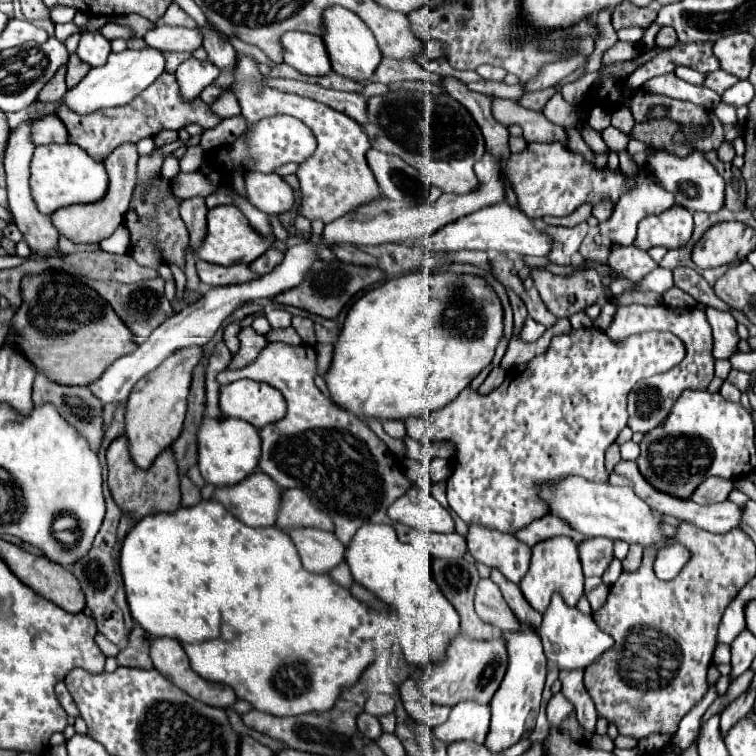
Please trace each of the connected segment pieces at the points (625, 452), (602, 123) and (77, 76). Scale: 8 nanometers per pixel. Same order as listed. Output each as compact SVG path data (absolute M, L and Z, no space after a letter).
M628 441L620 447L620 453L622 453L624 461L636 461L638 455L640 455L640 447L634 441Z
M592 105L592 111L590 111L590 119L588 119L590 127L596 129L596 131L602 131L604 127L610 125L610 113L602 107L602 105Z
M72 53L70 59L68 59L68 73L66 73L66 85L68 85L68 89L72 89L74 85L78 85L88 71L90 71L90 65L84 63L84 61L80 61L80 57L76 53Z

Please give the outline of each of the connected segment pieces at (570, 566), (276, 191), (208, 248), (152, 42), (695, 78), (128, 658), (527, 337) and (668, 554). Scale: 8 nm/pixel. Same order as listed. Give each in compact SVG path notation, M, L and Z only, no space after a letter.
M550 537L546 541L540 541L538 545L534 545L530 569L528 569L526 577L520 581L520 589L526 597L526 601L540 613L544 613L544 609L548 607L554 591L560 591L568 605L576 605L580 595L584 593L584 575L582 575L580 559L578 559L576 541L572 537Z
M250 173L246 193L248 201L268 215L280 215L294 207L294 189L276 173Z
M220 205L220 207L214 207L208 211L208 235L202 243L202 247L198 249L196 257L204 259L208 263L216 263L216 265L236 265L236 263L250 265L270 245L272 245L272 239L254 231L252 225L248 223L248 219L244 217L244 213L236 205Z
M152 27L150 31L146 31L144 41L148 47L160 51L188 51L188 53L192 53L196 47L202 45L200 31L184 27Z
M678 66L674 73L681 79L685 80L688 83L691 83L693 85L702 86L702 83L704 81L704 75L703 73L700 73L696 70L693 70L689 67L685 66Z
M134 627L128 639L128 645L118 653L118 665L124 667L138 667L138 669L152 669L150 661L150 637L142 627Z
M527 317L519 337L524 342L534 342L543 335L545 330L546 328L542 324Z
M672 545L658 551L658 557L654 561L654 571L658 579L672 579L680 573L684 563L688 562L690 553L682 545Z

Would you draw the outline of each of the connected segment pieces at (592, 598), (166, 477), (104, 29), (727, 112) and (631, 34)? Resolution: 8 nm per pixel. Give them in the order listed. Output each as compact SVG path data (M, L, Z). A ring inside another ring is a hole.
M602 583L594 593L588 593L586 597L588 597L588 601L590 601L592 613L596 613L596 611L600 611L600 609L602 609L602 605L604 605L604 603L606 603L606 599L608 599L608 587Z
M118 435L106 449L108 461L108 487L114 501L122 511L132 513L134 519L142 519L144 515L158 511L176 511L180 507L180 475L174 461L174 451L166 447L152 463L150 469L140 469L128 449L128 437Z
M106 23L106 25L98 27L96 31L98 31L98 33L102 33L108 41L118 39L118 37L122 37L122 39L130 39L130 35L132 35L128 27L122 27L122 25L116 25L116 23Z
M718 105L716 115L718 115L722 125L734 125L736 123L736 109L732 109L728 105Z
M630 27L630 29L620 29L618 31L618 39L620 41L628 41L628 43L638 43L642 39L642 33L644 29L636 29L636 27Z

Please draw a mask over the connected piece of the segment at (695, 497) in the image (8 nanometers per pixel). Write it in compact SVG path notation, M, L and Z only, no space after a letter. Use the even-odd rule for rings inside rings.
M708 477L706 481L702 481L696 491L692 493L692 501L706 505L706 503L720 503L726 501L728 493L734 489L734 483L722 477Z

